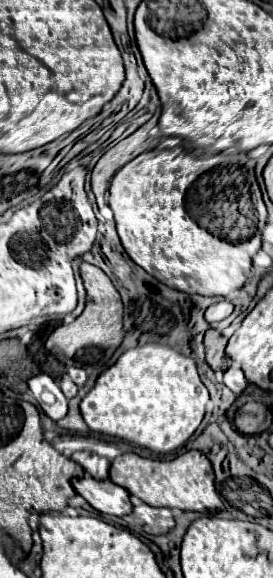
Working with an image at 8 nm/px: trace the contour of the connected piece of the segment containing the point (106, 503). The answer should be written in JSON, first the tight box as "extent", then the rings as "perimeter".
{"extent":[72,474,132,516],"perimeter":[[[84,474],[82,478],[74,478],[72,486],[94,510],[102,514],[128,516],[132,512],[128,490],[114,484],[112,480],[96,480],[90,474]]]}

